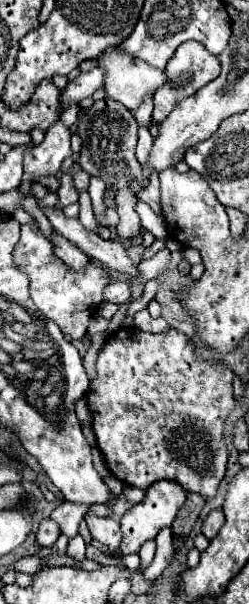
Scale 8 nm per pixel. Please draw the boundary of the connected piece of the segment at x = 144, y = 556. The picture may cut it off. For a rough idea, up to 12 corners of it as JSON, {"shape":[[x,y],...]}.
{"shape":[[146,541],[140,549],[140,567],[146,567],[154,559],[154,541]]}

